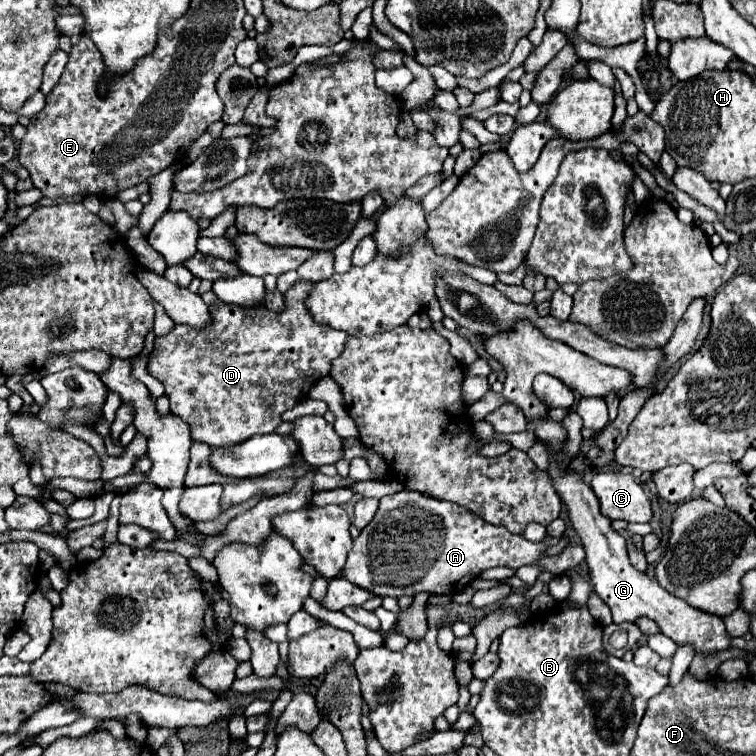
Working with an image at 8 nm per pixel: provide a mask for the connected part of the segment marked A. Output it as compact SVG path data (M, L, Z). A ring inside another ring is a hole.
M390 495L380 499L380 507L374 519L360 531L358 539L354 541L354 547L348 555L342 577L380 597L386 597L386 595L414 597L418 593L456 595L464 587L468 587L476 577L480 577L482 571L490 567L518 569L522 565L538 565L542 571L548 571L552 575L564 575L568 569L584 561L584 549L580 543L568 543L558 555L546 555L548 549L550 545L546 541L532 543L524 535L516 535L504 527L496 527L482 521L480 517L476 517L468 509L462 509L456 503L432 499L428 495Z

